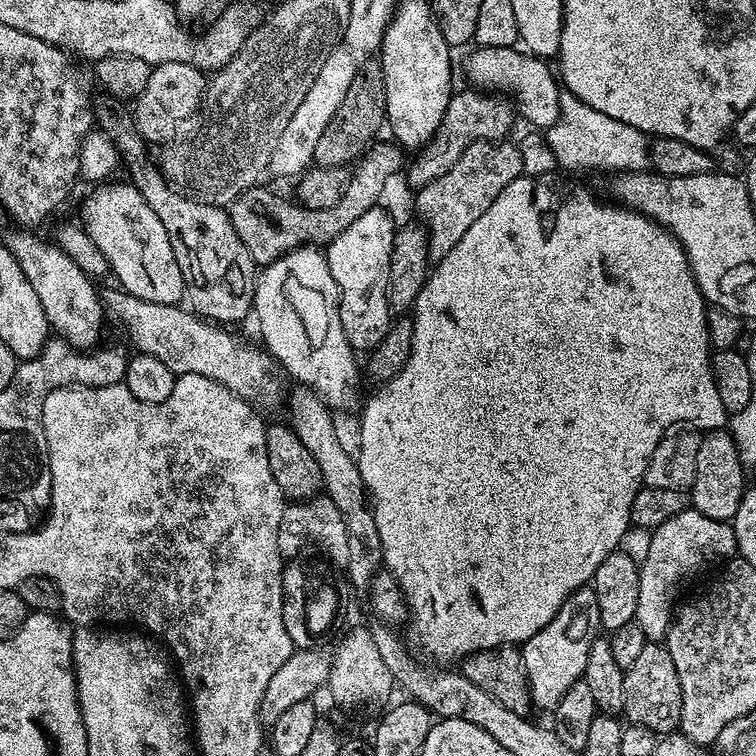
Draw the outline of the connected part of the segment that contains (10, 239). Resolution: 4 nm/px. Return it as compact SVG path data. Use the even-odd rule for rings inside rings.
M16 230L20 232L8 232L2 236L2 243L8 247L10 254L22 266L22 274L26 274L26 282L34 286L34 294L38 294L38 302L42 302L42 310L46 314L51 331L61 340L65 340L70 346L81 350L91 350L101 343L100 335L104 332L104 316L106 320L106 308L102 303L102 296L96 293L93 277L87 276L74 261L63 252L59 246L46 244L39 240L32 230Z

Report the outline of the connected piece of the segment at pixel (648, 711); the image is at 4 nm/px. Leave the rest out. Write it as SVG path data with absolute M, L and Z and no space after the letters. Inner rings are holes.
M660 642L642 646L642 655L635 660L634 666L624 669L623 715L627 723L646 726L657 734L672 734L680 723L681 706L682 690L678 686L678 674L670 662L667 648Z

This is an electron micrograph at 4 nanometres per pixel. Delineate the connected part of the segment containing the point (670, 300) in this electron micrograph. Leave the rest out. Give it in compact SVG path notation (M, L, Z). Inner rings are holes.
M548 172L542 173L541 176L528 175L521 174L518 178L514 178L514 182L510 182L510 186L506 186L506 190L502 190L502 194L494 198L494 202L490 202L486 214L482 214L482 218L478 218L478 222L474 222L474 226L470 226L466 234L462 234L462 242L458 242L458 246L454 246L450 254L435 261L415 304L410 309L412 318L410 358L406 358L398 375L377 387L380 389L365 402L364 413L360 416L358 463L362 482L371 496L370 507L374 522L378 526L378 538L382 538L383 567L394 574L404 595L404 601L408 603L412 636L416 639L417 646L432 659L429 660L432 662L440 662L436 660L460 662L478 648L497 648L499 644L520 646L525 640L538 634L538 630L542 630L542 626L546 626L546 622L550 622L554 614L558 614L562 602L571 594L572 589L585 587L598 570L598 566L602 566L602 561L611 552L619 549L622 534L626 534L626 530L632 524L632 503L642 487L644 471L650 454L654 454L658 442L663 440L669 431L669 428L664 425L664 416L688 416L688 408L724 408L722 398L712 400L714 386L712 353L714 349L708 341L708 308L700 287L696 285L692 267L688 265L688 256L684 253L684 247L649 216L644 216L632 208L623 207L615 202L603 204L602 201L595 200L584 184L575 184L574 181L567 180L564 176L551 176Z

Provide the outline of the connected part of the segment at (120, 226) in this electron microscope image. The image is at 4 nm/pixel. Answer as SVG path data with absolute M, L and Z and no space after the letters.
M112 184L100 186L93 196L84 200L84 221L82 227L88 236L102 250L115 283L142 302L158 304L180 304L186 296L184 275L174 258L166 226L154 210L142 198L135 184Z

